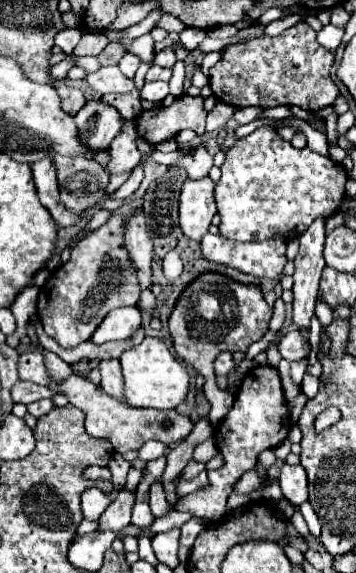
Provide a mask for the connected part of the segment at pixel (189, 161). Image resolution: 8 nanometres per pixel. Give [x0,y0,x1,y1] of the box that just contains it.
[149,146,213,180]

